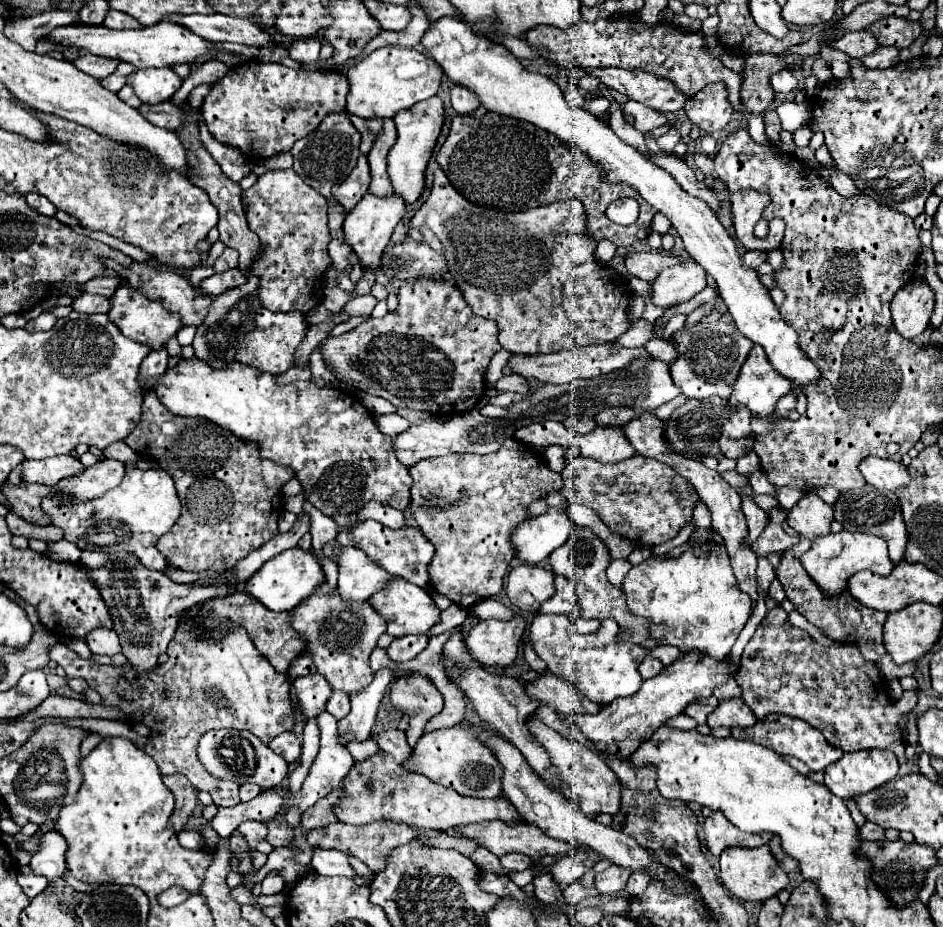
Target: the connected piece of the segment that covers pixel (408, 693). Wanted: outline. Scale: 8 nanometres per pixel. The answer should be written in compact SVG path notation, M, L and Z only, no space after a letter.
M411 673L411 675L399 677L391 685L389 697L391 697L391 705L401 715L409 717L409 727L405 733L407 733L407 743L413 749L415 741L423 735L429 719L441 713L443 695L425 675Z

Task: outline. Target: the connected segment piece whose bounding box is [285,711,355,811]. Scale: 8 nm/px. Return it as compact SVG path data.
M321 711L315 719L317 719L317 725L321 729L321 749L319 749L319 753L317 753L317 757L315 757L315 761L313 761L313 765L309 769L309 775L307 775L301 791L293 799L287 799L287 803L285 803L287 807L289 805L297 805L303 811L309 809L311 805L315 805L315 801L319 801L321 797L329 795L333 789L337 789L341 779L345 777L345 773L349 773L351 765L355 763L351 753L347 751L347 747L341 745L339 739L337 739L337 719L331 713L327 713L327 711Z

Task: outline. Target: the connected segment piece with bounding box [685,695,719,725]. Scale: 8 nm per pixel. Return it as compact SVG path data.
M711 695L711 697L707 697L705 701L695 701L693 705L687 705L687 709L685 709L685 715L689 715L689 717L693 717L699 725L705 725L707 723L707 717L709 717L709 713L717 707L717 699Z

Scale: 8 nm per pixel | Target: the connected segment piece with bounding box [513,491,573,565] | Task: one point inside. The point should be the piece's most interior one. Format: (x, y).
(535, 538)

